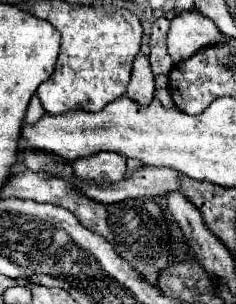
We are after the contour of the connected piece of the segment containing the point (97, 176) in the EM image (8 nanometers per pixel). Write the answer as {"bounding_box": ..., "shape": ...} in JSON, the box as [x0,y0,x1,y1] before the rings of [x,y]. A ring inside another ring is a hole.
{"bounding_box":[73,152,127,182],"shape":[[[101,152],[95,156],[87,156],[87,158],[79,158],[73,162],[73,174],[79,180],[89,180],[89,182],[119,182],[125,178],[127,174],[127,166],[125,166],[127,158],[121,158],[119,154],[113,152]]]}

